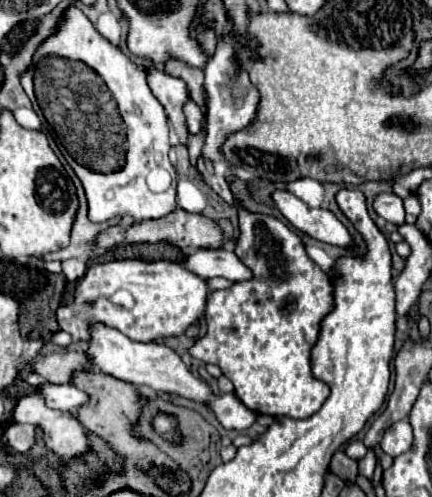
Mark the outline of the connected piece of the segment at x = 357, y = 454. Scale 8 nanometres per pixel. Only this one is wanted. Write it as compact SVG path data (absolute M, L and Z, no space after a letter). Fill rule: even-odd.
M352 441L348 447L346 447L346 455L350 457L350 459L356 459L356 461L360 461L364 455L366 455L366 447L364 447L364 443L360 443L360 441Z

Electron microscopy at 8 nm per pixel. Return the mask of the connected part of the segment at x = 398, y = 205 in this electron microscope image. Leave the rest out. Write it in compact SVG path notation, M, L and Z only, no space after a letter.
M380 193L374 199L376 213L396 225L404 225L404 201L396 193Z

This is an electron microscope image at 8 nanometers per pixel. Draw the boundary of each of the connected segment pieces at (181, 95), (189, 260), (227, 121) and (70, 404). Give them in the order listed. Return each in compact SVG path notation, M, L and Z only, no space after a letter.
M154 65L146 67L146 81L148 81L148 87L152 89L152 93L156 95L156 99L164 105L178 139L182 143L186 143L188 129L186 129L184 113L182 113L182 105L190 99L186 93L186 83L182 79L176 79L176 77L164 73L162 69L158 69Z
M196 249L184 257L184 265L202 279L224 277L228 281L244 281L250 277L250 271L242 261L226 249Z
M226 37L222 43L218 43L214 57L210 59L210 63L206 65L206 93L208 93L208 135L206 135L206 147L202 149L202 155L210 161L220 161L224 159L220 153L220 145L224 143L226 135L244 129L246 125L250 125L250 121L254 119L254 109L258 103L258 91L254 89L254 85L248 79L248 73L238 69L232 59L236 53L236 43L232 41L232 37Z
M44 383L36 387L36 393L46 401L50 409L58 409L58 411L74 411L78 405L86 401L86 393L78 391L72 385Z

